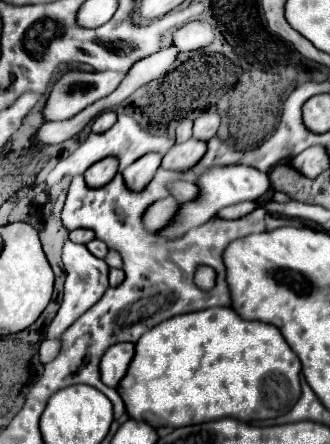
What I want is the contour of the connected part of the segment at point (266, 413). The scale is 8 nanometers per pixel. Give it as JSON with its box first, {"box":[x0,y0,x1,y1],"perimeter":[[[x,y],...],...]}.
{"box":[118,308,302,428],"perimeter":[[[206,308],[174,316],[150,328],[136,342],[136,356],[118,386],[126,412],[134,420],[144,420],[154,428],[190,426],[218,418],[238,418],[242,422],[268,420],[286,414],[300,398],[302,364],[286,344],[280,330],[272,324],[242,320],[232,308]]]}

